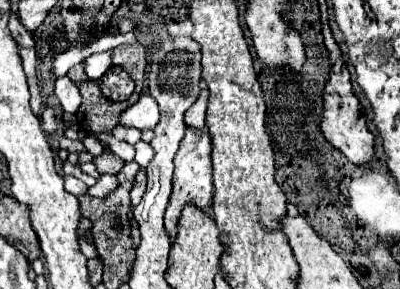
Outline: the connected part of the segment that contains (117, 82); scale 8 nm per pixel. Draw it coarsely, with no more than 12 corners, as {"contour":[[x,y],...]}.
{"contour":[[109,69],[99,79],[101,91],[113,101],[133,93],[133,79]]}

